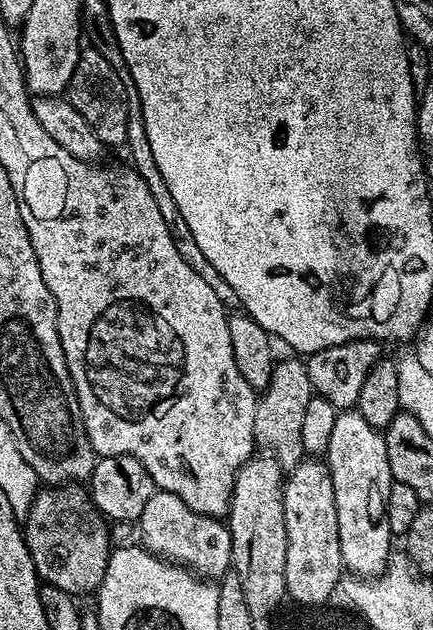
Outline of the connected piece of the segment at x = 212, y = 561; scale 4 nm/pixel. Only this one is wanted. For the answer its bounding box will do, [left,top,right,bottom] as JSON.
[139,489,233,579]

